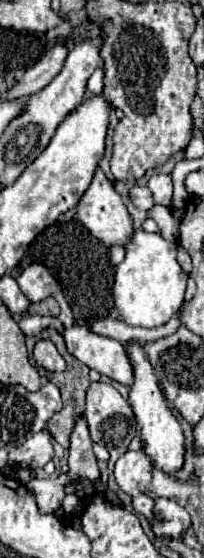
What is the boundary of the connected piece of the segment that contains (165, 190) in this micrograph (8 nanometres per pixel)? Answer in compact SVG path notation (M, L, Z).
M153 175L149 179L149 189L155 197L155 203L157 205L169 205L171 203L171 195L173 195L173 181L171 181L171 175Z

